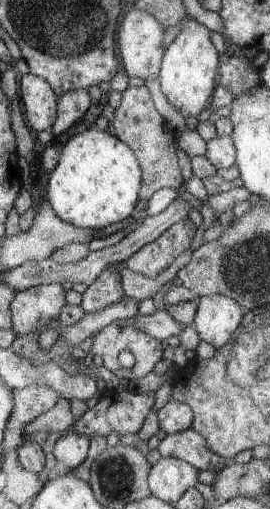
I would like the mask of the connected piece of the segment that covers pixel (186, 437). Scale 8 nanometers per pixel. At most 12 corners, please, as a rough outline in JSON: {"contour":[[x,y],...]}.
{"contour":[[193,428],[166,435],[162,457],[219,473],[229,461],[213,453]]}

